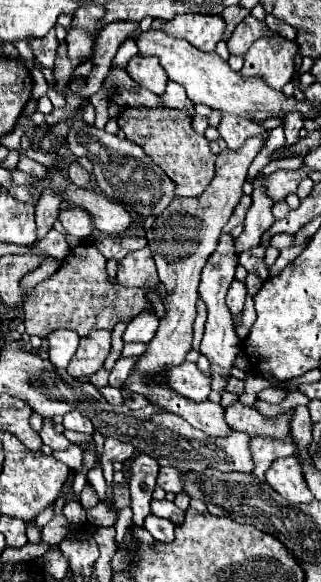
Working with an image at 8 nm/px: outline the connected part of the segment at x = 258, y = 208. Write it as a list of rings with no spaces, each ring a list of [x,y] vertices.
[[[255,178],[253,180],[253,204],[247,212],[245,218],[245,230],[243,234],[235,240],[235,254],[239,256],[241,252],[247,252],[255,246],[259,246],[263,232],[267,232],[267,228],[271,228],[271,222],[275,222],[273,214],[271,214],[271,200],[265,194],[263,188],[263,178]]]

